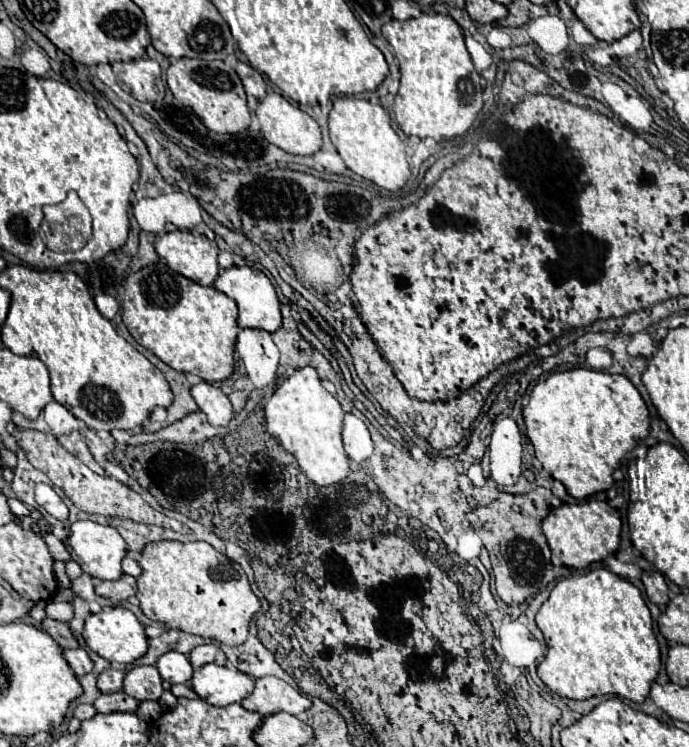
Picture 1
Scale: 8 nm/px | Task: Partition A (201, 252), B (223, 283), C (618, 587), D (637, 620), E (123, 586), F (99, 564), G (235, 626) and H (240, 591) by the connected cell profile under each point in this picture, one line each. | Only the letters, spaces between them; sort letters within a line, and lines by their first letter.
A
B
C D
E
F
G H

